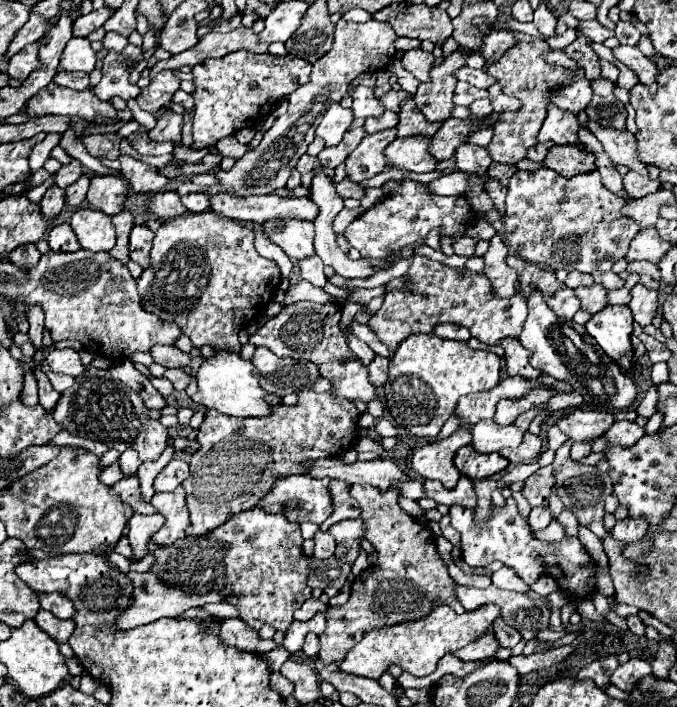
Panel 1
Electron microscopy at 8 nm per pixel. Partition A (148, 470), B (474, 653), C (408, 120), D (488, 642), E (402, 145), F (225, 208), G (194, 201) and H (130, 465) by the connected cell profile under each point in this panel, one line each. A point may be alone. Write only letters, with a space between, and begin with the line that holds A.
A
B D
C
E
F
G
H

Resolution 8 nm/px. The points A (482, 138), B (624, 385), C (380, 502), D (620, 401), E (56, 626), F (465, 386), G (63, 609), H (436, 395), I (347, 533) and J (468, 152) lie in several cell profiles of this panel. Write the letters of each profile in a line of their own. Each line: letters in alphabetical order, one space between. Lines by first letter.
A
B D
C
E
F H
G
I
J

